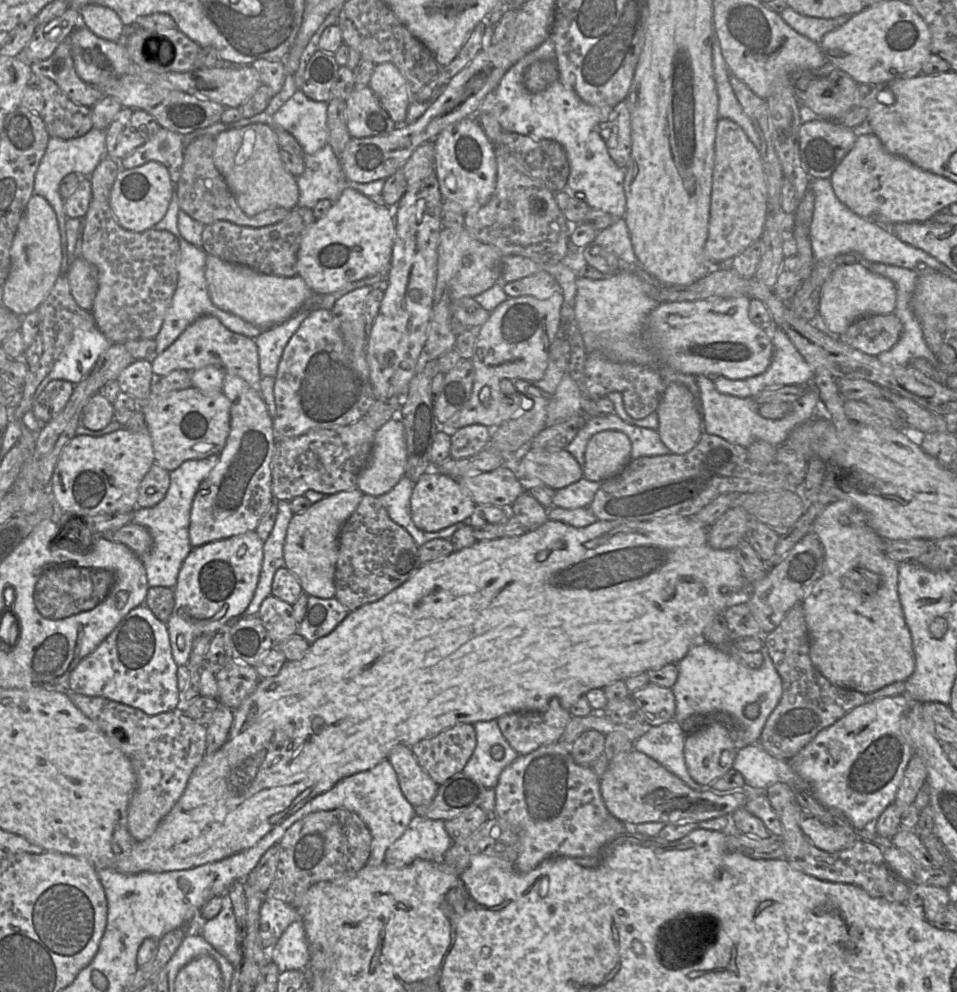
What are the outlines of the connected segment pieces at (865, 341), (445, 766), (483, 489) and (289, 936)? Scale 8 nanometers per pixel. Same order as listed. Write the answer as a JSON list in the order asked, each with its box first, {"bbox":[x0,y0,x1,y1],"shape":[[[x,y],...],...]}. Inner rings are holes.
[{"bbox":[839,314,903,356],"shape":[[[894,314],[864,316],[839,335],[840,340],[871,356],[889,351],[903,331],[900,319]]]},{"bbox":[410,723,476,785],"shape":[[[460,723],[410,748],[419,765],[435,783],[441,785],[463,770],[476,743],[474,725]]]},{"bbox":[456,465,525,509],"shape":[[[505,465],[477,475],[456,478],[469,492],[476,504],[509,509],[519,495],[525,492],[513,466]]]},{"bbox":[268,919,308,972],"shape":[[[300,919],[290,924],[276,944],[269,949],[268,959],[277,965],[280,972],[303,970],[308,965],[308,941]]]}]

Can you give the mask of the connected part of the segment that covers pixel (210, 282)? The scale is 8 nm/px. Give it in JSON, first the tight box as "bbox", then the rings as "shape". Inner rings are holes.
{"bbox":[205,254,314,328],"shape":[[[210,254],[206,256],[205,279],[210,299],[217,308],[262,328],[285,322],[314,294],[299,275],[267,275],[245,265],[225,262]]]}

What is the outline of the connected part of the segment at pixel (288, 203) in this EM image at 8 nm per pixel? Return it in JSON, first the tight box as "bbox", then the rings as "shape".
{"bbox":[213,124,298,216],"shape":[[[249,124],[222,131],[215,137],[213,154],[215,166],[232,191],[238,206],[246,215],[254,216],[272,207],[291,210],[298,205],[297,177],[284,167],[280,150],[272,124]]]}

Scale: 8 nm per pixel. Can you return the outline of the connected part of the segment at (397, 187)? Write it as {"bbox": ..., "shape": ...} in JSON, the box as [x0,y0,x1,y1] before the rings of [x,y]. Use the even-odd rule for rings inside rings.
{"bbox":[381,140,435,206],"shape":[[[428,140],[419,145],[409,159],[395,173],[385,179],[381,201],[386,206],[399,202],[413,184],[435,172],[435,143]]]}

